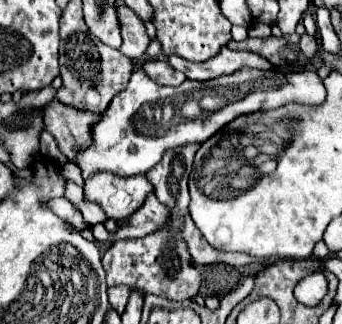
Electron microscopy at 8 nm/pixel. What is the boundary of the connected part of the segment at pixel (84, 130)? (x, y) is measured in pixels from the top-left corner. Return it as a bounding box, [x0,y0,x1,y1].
[42,99,98,161]

